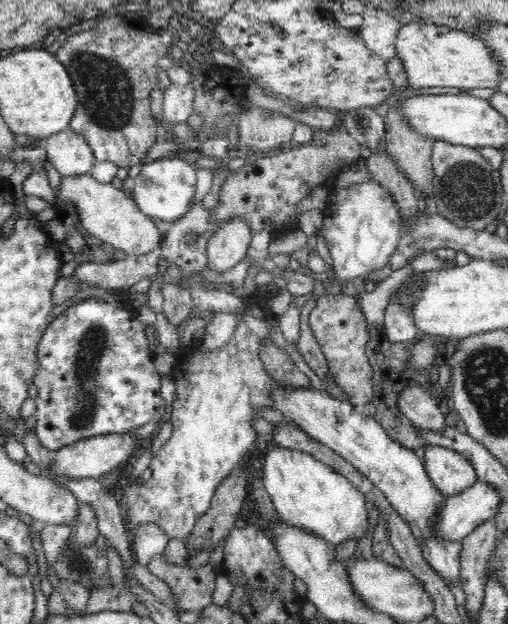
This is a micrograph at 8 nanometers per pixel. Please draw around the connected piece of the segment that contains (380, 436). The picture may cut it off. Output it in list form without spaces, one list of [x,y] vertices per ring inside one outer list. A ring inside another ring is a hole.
[[[273,384],[272,400],[275,402],[273,408],[285,413],[294,422],[297,428],[305,431],[311,438],[325,444],[341,455],[344,460],[353,464],[359,472],[371,481],[391,502],[392,507],[401,515],[403,520],[411,527],[418,544],[422,548],[423,556],[429,566],[443,576],[447,585],[459,583],[461,548],[464,547],[464,541],[450,541],[447,537],[439,532],[439,520],[443,515],[443,506],[447,502],[448,496],[442,493],[440,489],[433,484],[431,477],[426,472],[425,464],[421,458],[415,454],[415,451],[401,446],[389,438],[386,430],[379,424],[374,417],[365,416],[360,409],[353,407],[347,400],[337,400],[337,398],[325,392],[319,392],[314,388],[311,389],[281,389]],[[343,413],[343,419],[339,419],[337,414]]]

